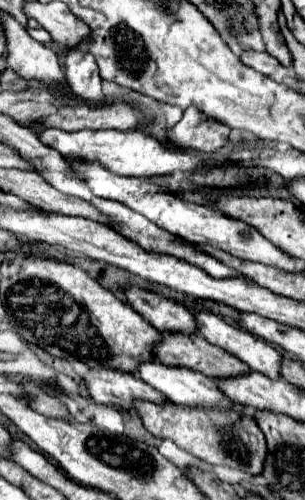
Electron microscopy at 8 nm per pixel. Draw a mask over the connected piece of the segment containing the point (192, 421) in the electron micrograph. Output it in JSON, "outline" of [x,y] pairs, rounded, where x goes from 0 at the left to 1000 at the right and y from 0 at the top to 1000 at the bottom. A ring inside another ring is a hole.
{"outline":[[[452,806],[452,830],[466,834],[472,854],[525,878],[570,882],[590,898],[630,906],[636,914],[689,930],[741,930],[787,938],[813,950],[852,950],[866,942],[866,914],[879,910],[872,878],[839,846],[820,838],[780,838],[780,830],[741,830],[734,822],[662,822],[623,814],[518,814],[498,806]]]}

